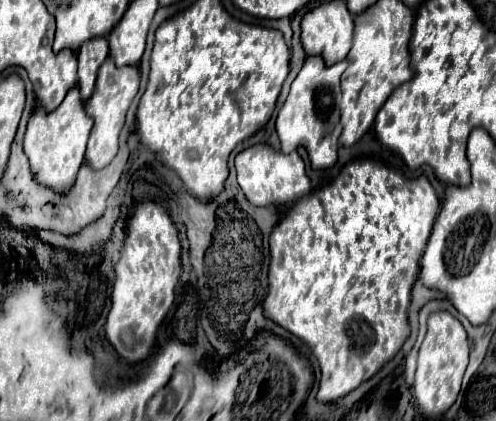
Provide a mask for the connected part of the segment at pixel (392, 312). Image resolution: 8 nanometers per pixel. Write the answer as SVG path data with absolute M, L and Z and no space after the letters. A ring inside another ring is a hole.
M362 159L348 163L342 173L336 177L329 185L312 191L310 195L302 197L292 205L288 215L272 229L270 233L270 269L268 269L268 295L264 299L264 315L274 321L276 325L284 327L298 339L302 339L310 351L316 355L322 371L320 379L320 389L316 399L322 403L336 403L342 397L346 397L350 391L360 387L364 381L374 377L404 345L404 341L410 335L410 325L408 325L408 305L410 305L410 291L414 281L418 279L418 269L420 269L420 257L424 255L434 219L438 215L440 203L438 197L430 185L430 181L422 175L416 179L406 179L406 177L392 167L373 159Z

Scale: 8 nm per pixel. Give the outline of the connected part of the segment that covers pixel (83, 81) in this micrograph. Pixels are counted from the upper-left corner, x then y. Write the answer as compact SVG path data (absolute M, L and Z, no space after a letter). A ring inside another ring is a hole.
M104 37L90 39L90 43L84 43L78 49L78 89L82 103L90 99L98 77L98 69L106 59L108 59L108 41Z

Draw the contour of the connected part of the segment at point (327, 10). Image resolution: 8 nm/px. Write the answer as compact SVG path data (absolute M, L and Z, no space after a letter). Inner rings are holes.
M330 1L302 19L302 47L306 55L318 55L326 65L344 61L354 35L354 19L344 1Z

